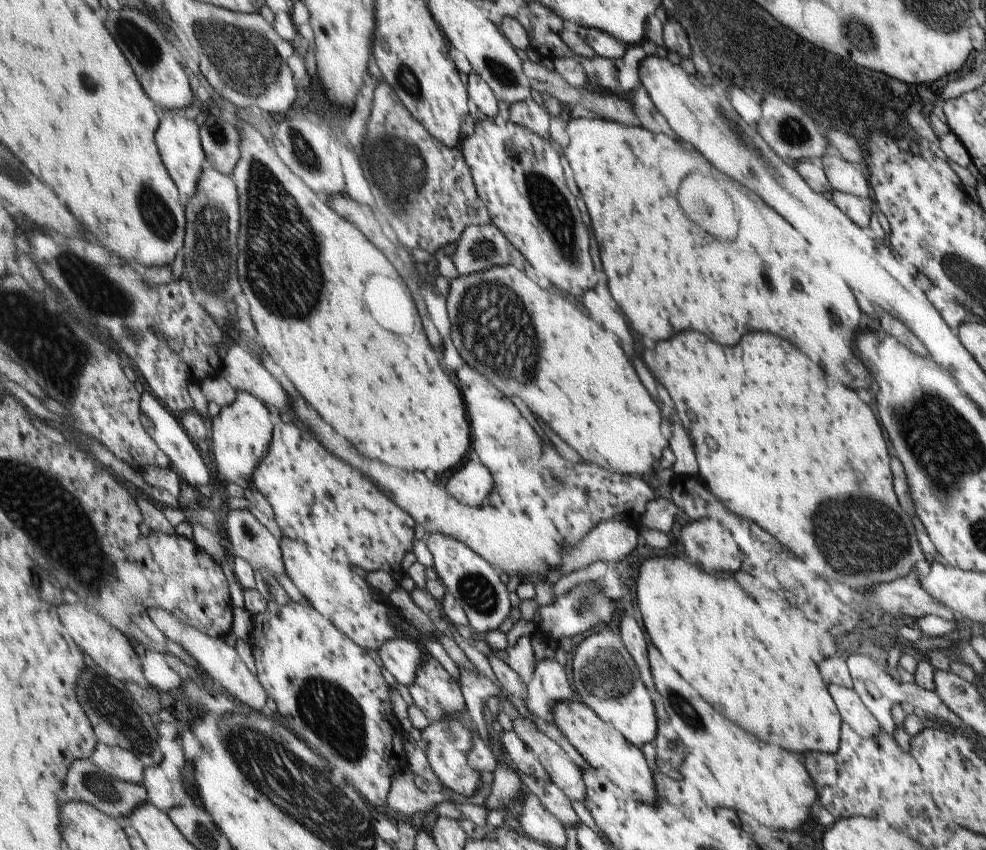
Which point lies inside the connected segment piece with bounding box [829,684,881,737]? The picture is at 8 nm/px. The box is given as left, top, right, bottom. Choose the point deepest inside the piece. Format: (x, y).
(852, 710)

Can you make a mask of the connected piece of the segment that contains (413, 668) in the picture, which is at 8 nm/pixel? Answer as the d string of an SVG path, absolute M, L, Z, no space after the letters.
M394 638L384 642L376 656L397 682L408 687L416 679L424 654L419 644Z

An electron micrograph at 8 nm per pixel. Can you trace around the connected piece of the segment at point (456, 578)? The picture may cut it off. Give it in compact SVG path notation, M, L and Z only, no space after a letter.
M441 533L422 534L434 556L435 568L448 592L464 606L471 627L481 634L501 628L501 624L511 614L511 596L506 584L501 580L501 573L493 568L472 547Z

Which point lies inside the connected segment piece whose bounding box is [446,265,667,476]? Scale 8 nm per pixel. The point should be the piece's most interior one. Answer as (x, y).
(577, 379)

